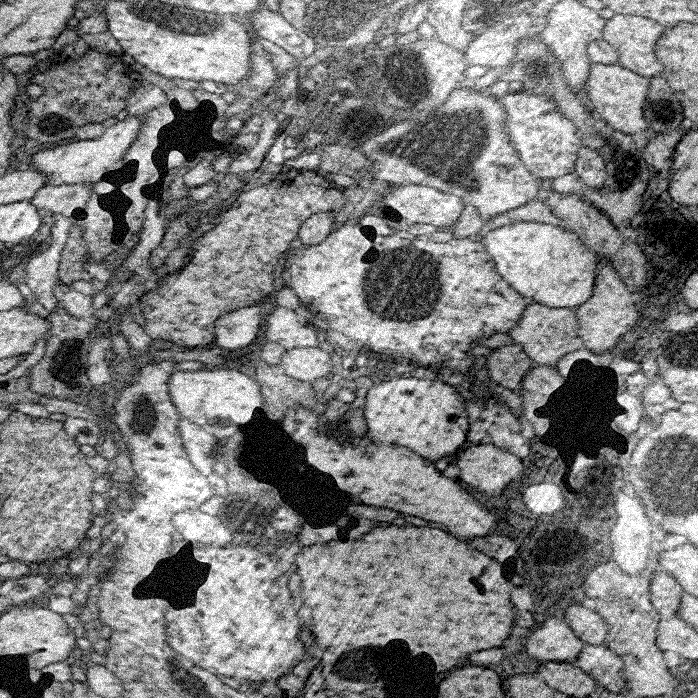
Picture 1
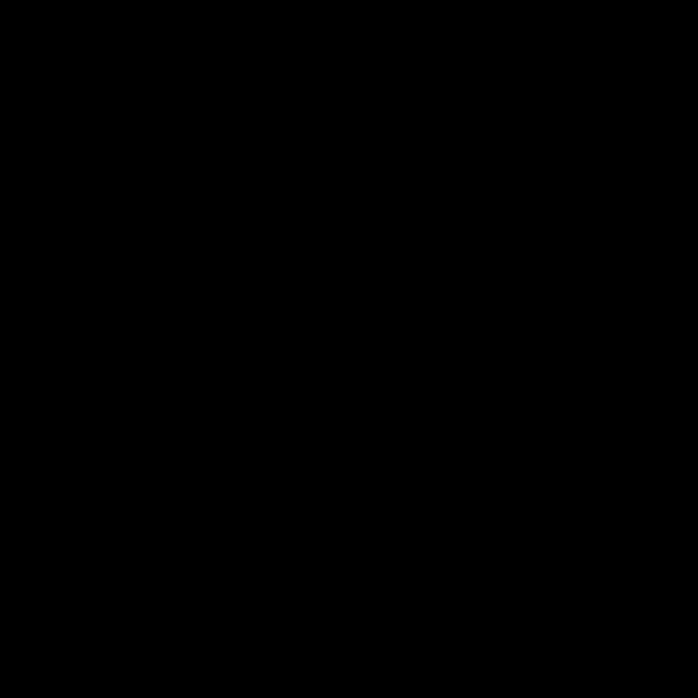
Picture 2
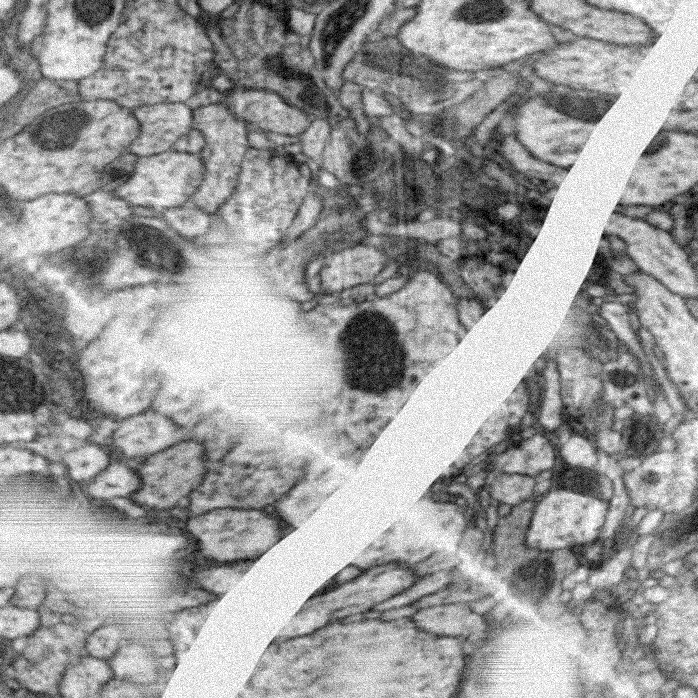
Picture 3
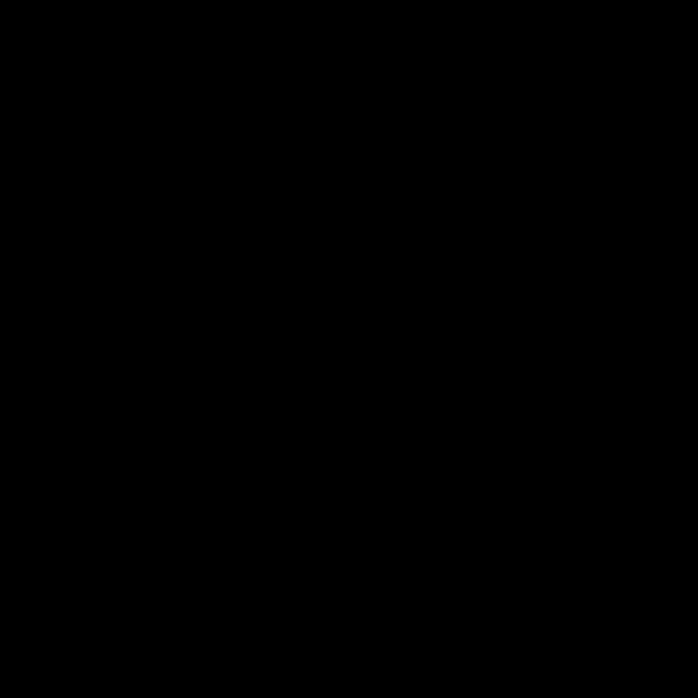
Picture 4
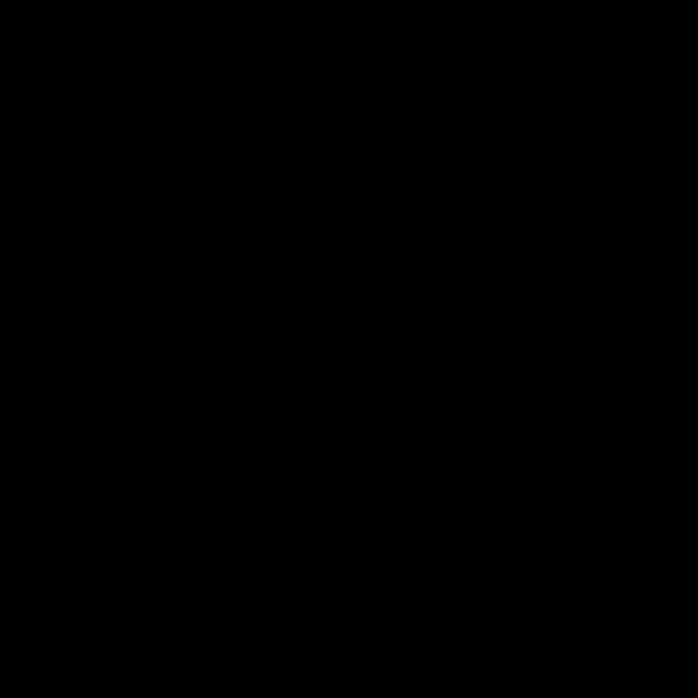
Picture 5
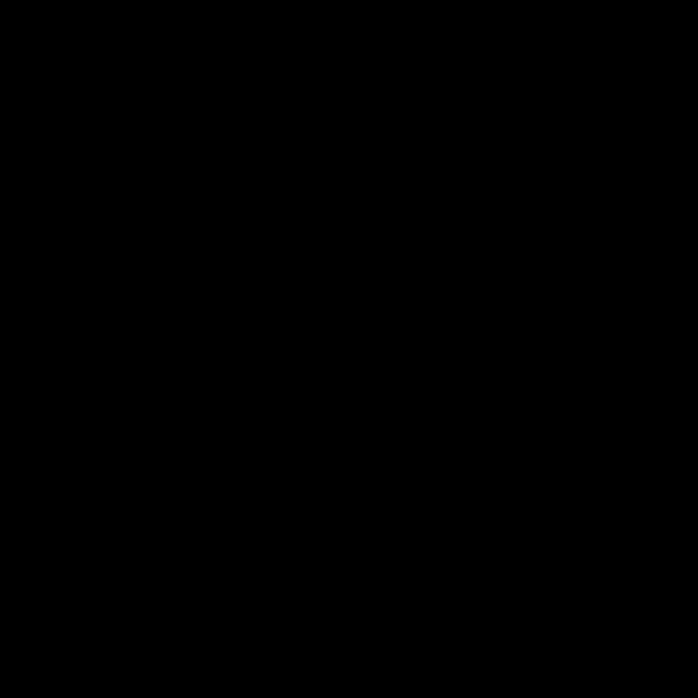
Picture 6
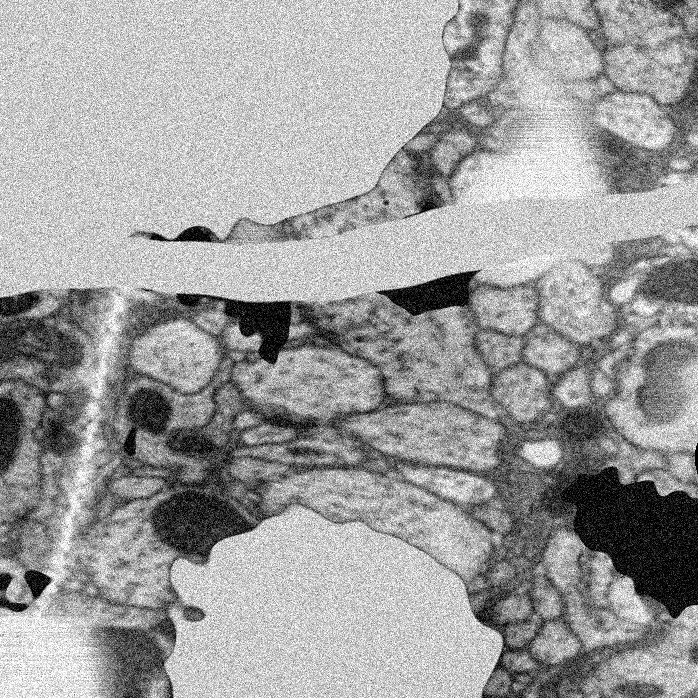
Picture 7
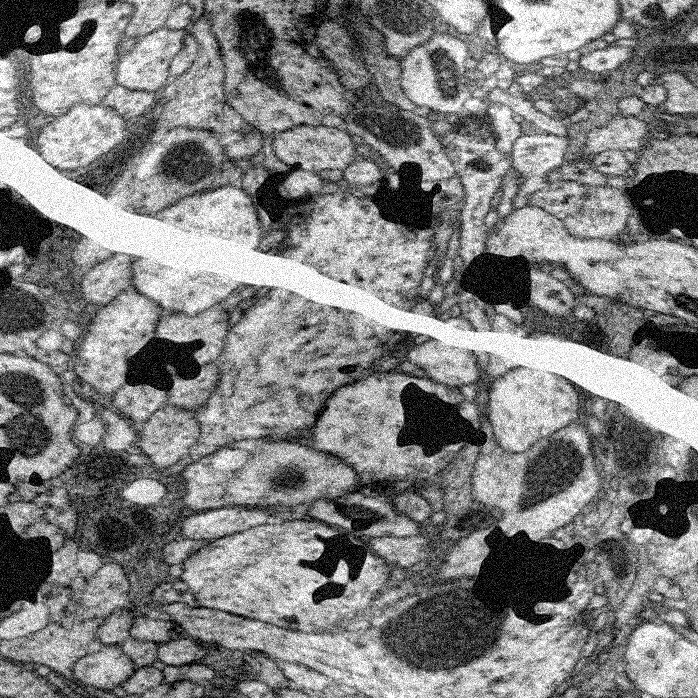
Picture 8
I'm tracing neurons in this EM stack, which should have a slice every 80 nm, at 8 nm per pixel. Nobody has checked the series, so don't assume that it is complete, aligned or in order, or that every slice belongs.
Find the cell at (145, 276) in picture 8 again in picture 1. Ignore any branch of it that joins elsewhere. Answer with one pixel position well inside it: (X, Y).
(550, 267)

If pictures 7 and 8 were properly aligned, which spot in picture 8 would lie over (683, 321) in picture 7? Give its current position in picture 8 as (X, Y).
(11, 354)

